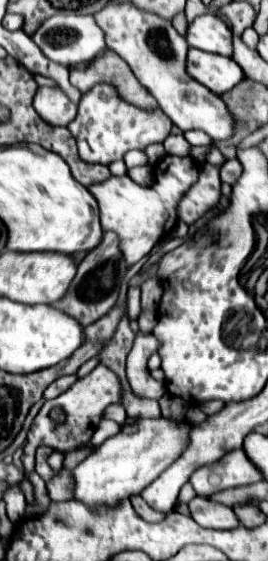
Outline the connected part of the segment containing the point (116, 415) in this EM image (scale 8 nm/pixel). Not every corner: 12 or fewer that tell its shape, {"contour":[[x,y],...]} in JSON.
{"contour":[[120,401],[108,405],[104,419],[124,425],[126,411]]}

